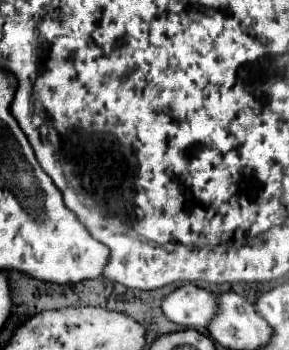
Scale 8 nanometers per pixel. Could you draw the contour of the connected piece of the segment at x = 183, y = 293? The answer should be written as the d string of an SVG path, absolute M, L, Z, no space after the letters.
M183 284L163 300L161 308L171 322L205 330L219 310L219 296L195 284Z

